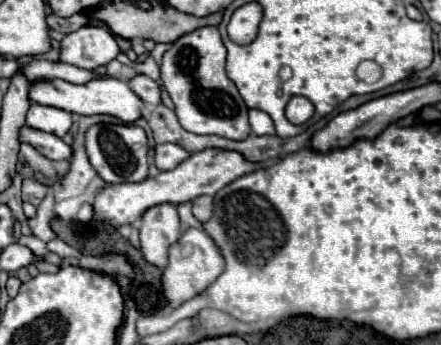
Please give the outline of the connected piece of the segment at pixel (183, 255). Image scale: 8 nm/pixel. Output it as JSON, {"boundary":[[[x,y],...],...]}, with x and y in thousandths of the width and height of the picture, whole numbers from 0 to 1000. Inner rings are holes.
{"boundary":[[[429,661],[424,672],[415,672],[410,690],[383,719],[383,765],[370,777],[370,800],[365,800],[370,858],[379,875],[370,887],[370,904],[392,904],[401,887],[410,887],[415,875],[433,870],[456,841],[465,841],[506,788],[506,771],[510,759],[501,725],[460,667]]]}

